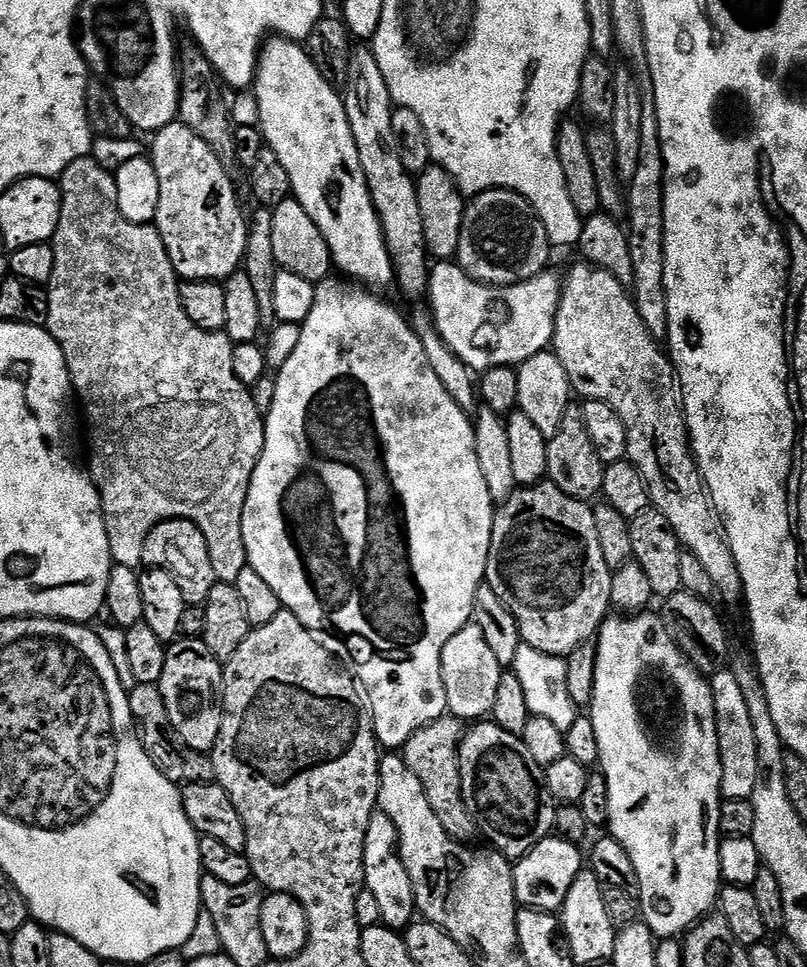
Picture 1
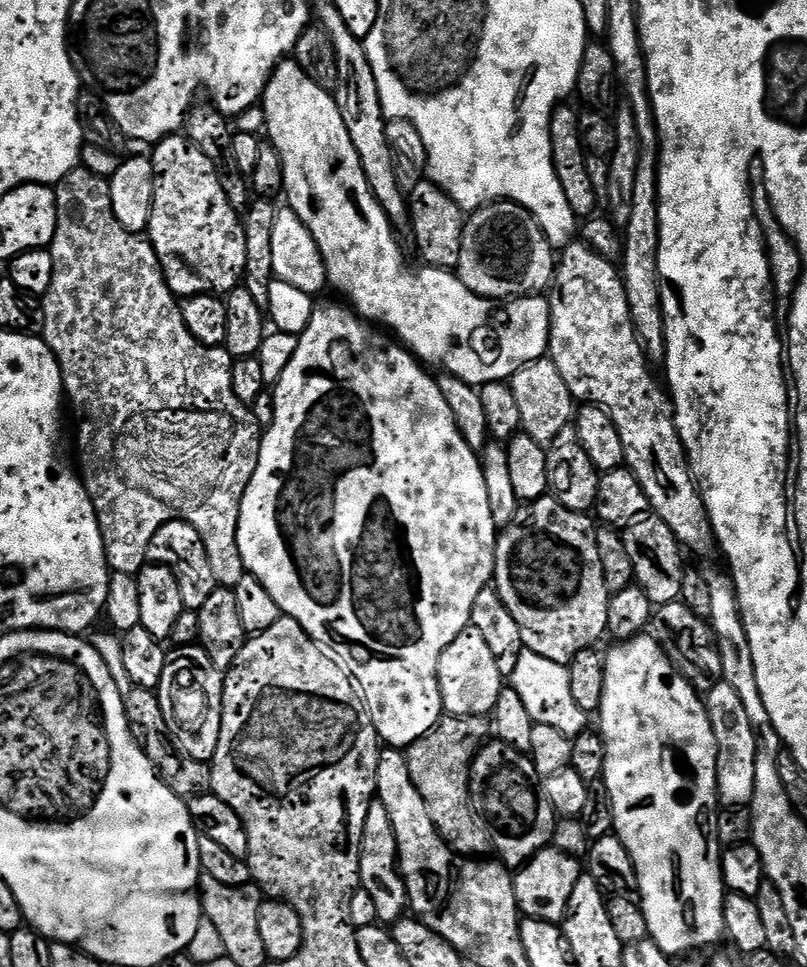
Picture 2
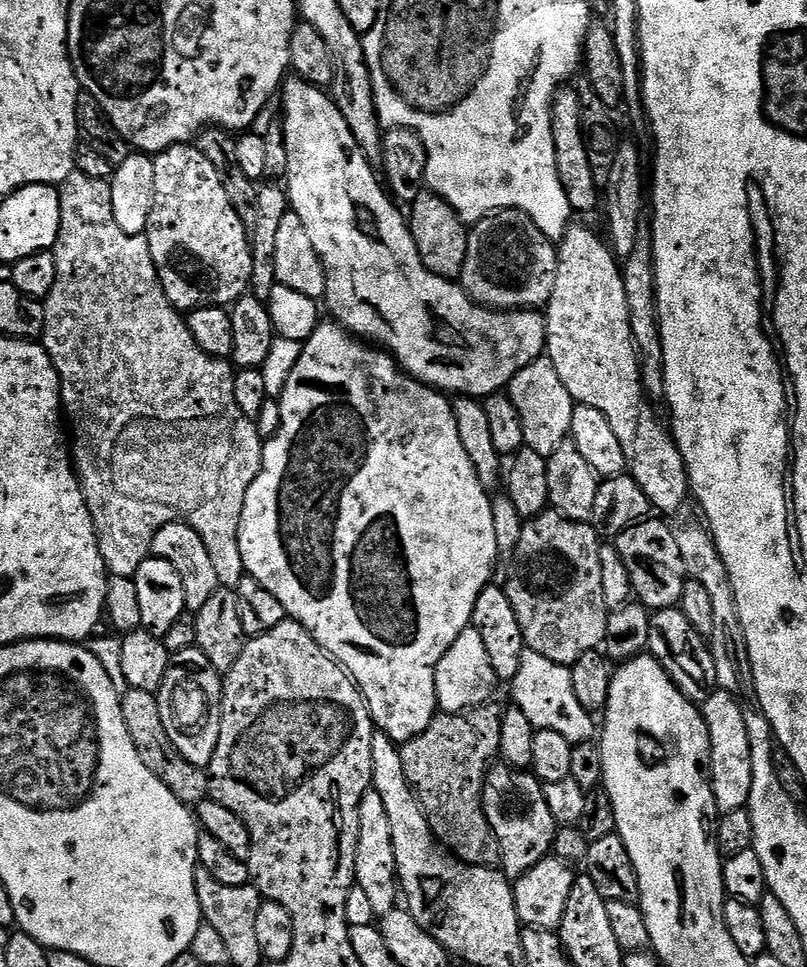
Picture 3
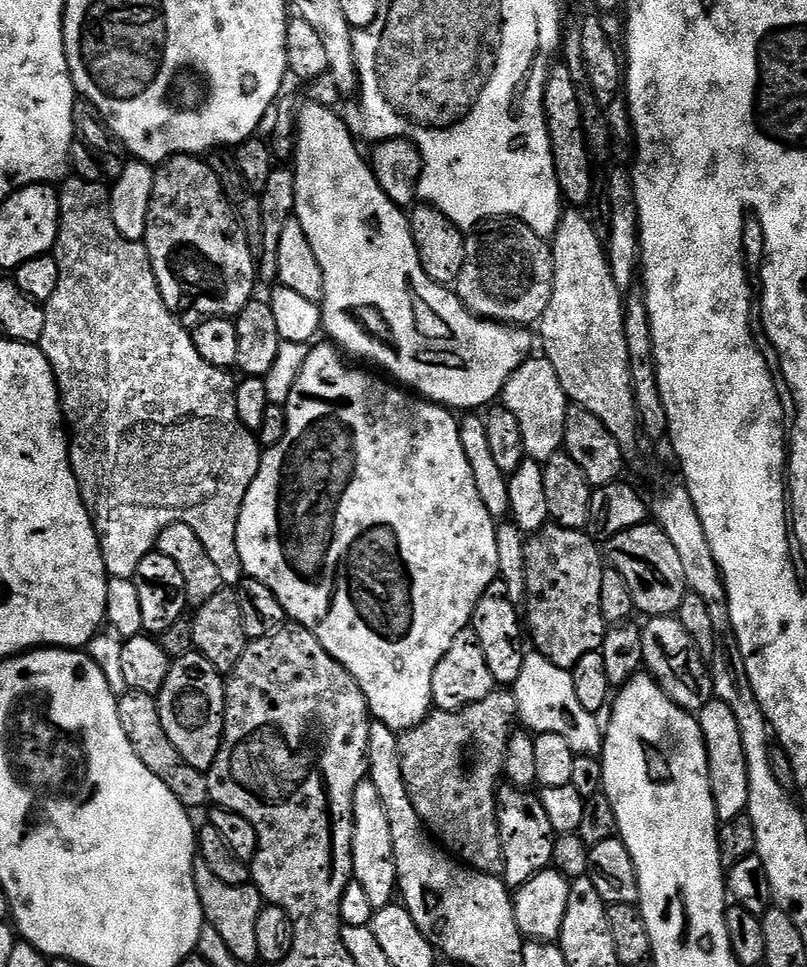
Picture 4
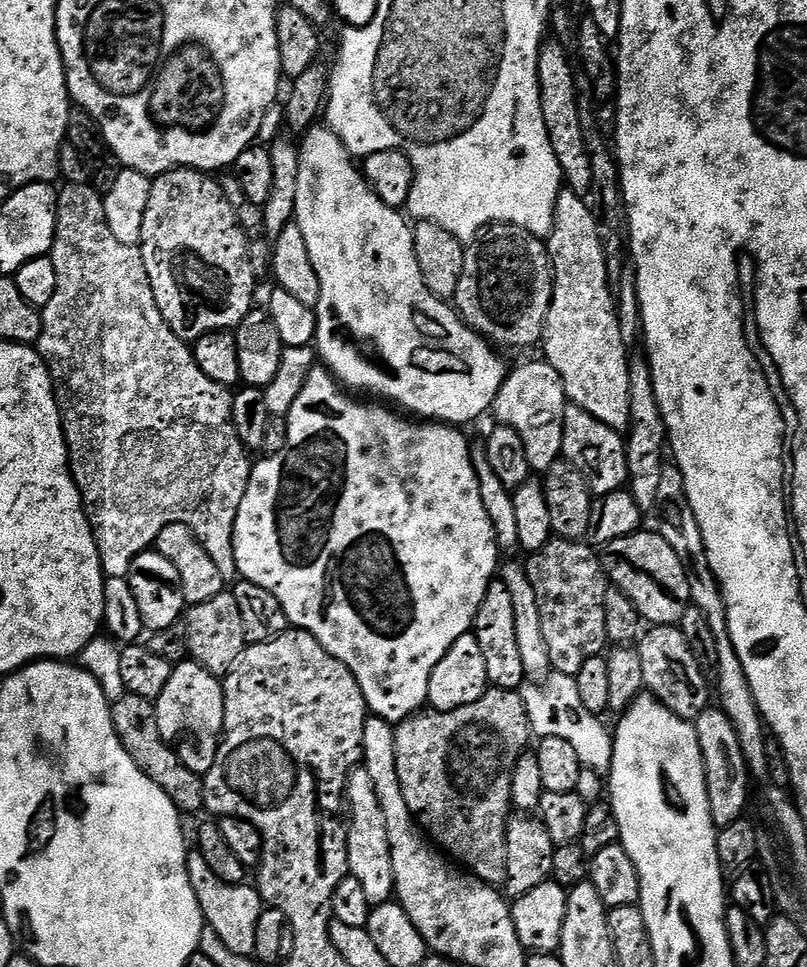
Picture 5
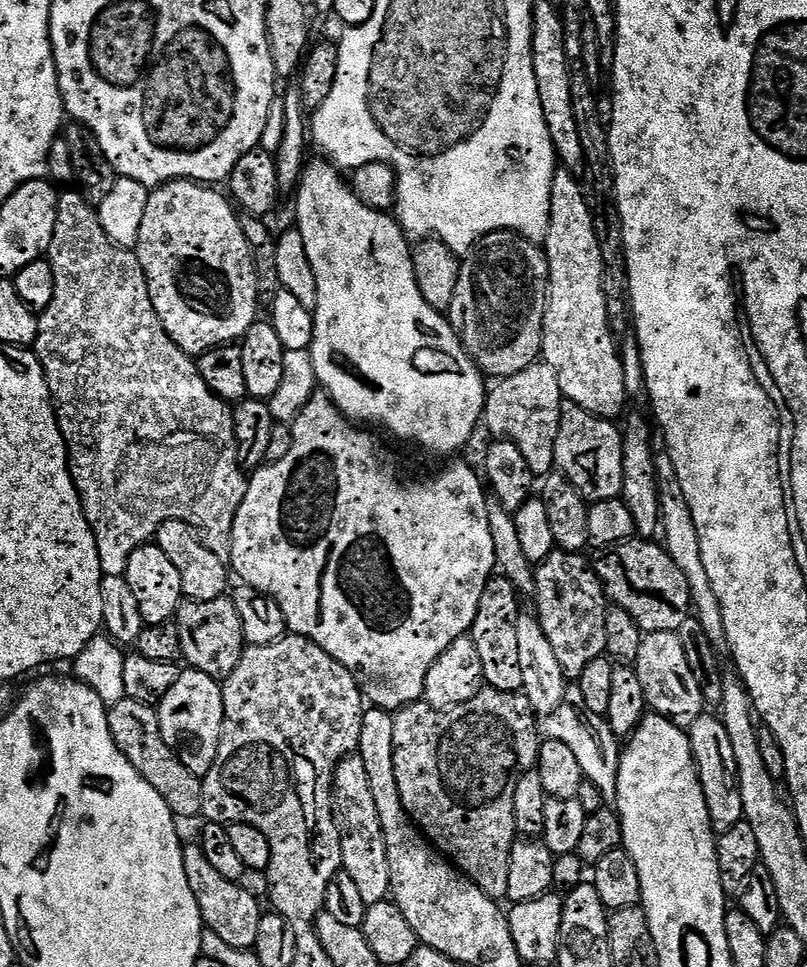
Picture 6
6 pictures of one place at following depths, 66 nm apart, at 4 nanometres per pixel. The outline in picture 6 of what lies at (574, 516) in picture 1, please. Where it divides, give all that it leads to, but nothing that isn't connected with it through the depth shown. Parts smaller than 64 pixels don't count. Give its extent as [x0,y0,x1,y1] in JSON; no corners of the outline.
[535,550,610,678]

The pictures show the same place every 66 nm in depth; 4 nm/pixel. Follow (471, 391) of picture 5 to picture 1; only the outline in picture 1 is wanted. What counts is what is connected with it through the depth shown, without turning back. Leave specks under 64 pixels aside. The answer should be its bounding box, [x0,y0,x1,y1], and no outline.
[254,35,561,374]

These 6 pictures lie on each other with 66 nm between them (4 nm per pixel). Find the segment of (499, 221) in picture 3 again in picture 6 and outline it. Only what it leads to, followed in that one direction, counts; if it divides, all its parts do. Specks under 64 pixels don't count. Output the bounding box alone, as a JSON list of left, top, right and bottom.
[446,232,548,378]

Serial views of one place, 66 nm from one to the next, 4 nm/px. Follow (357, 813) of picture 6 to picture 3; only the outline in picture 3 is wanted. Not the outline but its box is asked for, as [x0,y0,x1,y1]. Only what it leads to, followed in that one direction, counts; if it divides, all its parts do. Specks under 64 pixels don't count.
[355,790,402,918]

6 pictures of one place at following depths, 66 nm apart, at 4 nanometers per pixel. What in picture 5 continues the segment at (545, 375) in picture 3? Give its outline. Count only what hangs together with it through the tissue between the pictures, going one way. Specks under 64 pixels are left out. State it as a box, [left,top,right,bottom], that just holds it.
[494,358,566,474]

